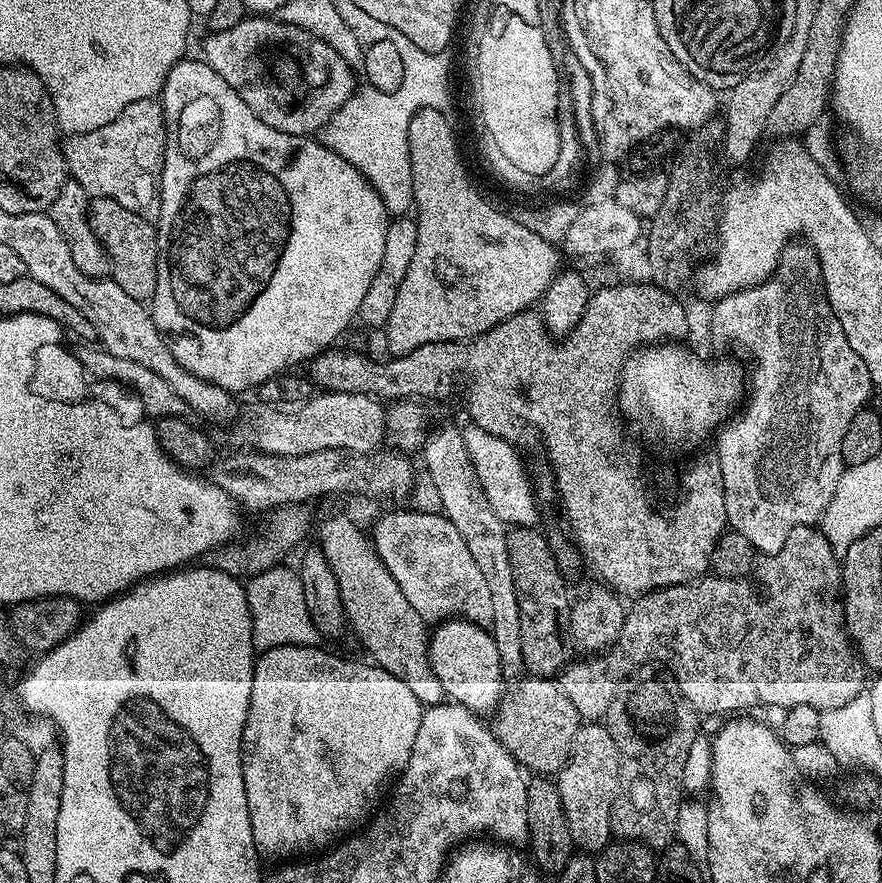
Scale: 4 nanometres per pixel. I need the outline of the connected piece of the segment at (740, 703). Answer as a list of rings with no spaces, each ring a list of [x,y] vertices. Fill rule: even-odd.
[[[810,524],[794,526],[794,530],[790,530],[790,538],[786,538],[786,546],[782,546],[782,550],[765,555],[747,578],[731,580],[715,574],[705,574],[700,579],[692,580],[688,584],[660,588],[656,592],[646,592],[642,596],[635,597],[631,603],[624,618],[622,634],[619,640],[612,645],[607,655],[600,654],[595,658],[580,658],[584,659],[580,661],[577,659],[575,662],[569,663],[558,677],[560,689],[568,695],[570,702],[574,702],[581,721],[603,721],[608,715],[608,708],[612,704],[612,699],[616,697],[618,691],[616,683],[627,672],[634,671],[636,664],[648,664],[651,660],[661,660],[669,668],[665,669],[675,679],[682,682],[684,697],[696,707],[697,712],[705,717],[716,716],[719,712],[736,714],[739,713],[736,712],[739,708],[763,710],[770,705],[781,705],[788,709],[794,706],[814,706],[820,712],[833,712],[835,708],[846,706],[846,702],[854,702],[854,698],[858,698],[865,691],[866,680],[864,684],[864,672],[866,673],[866,665],[860,653],[857,652],[856,645],[853,644],[852,638],[848,634],[848,624],[844,621],[842,564],[838,559],[838,553],[830,546],[830,542],[819,527]]]

